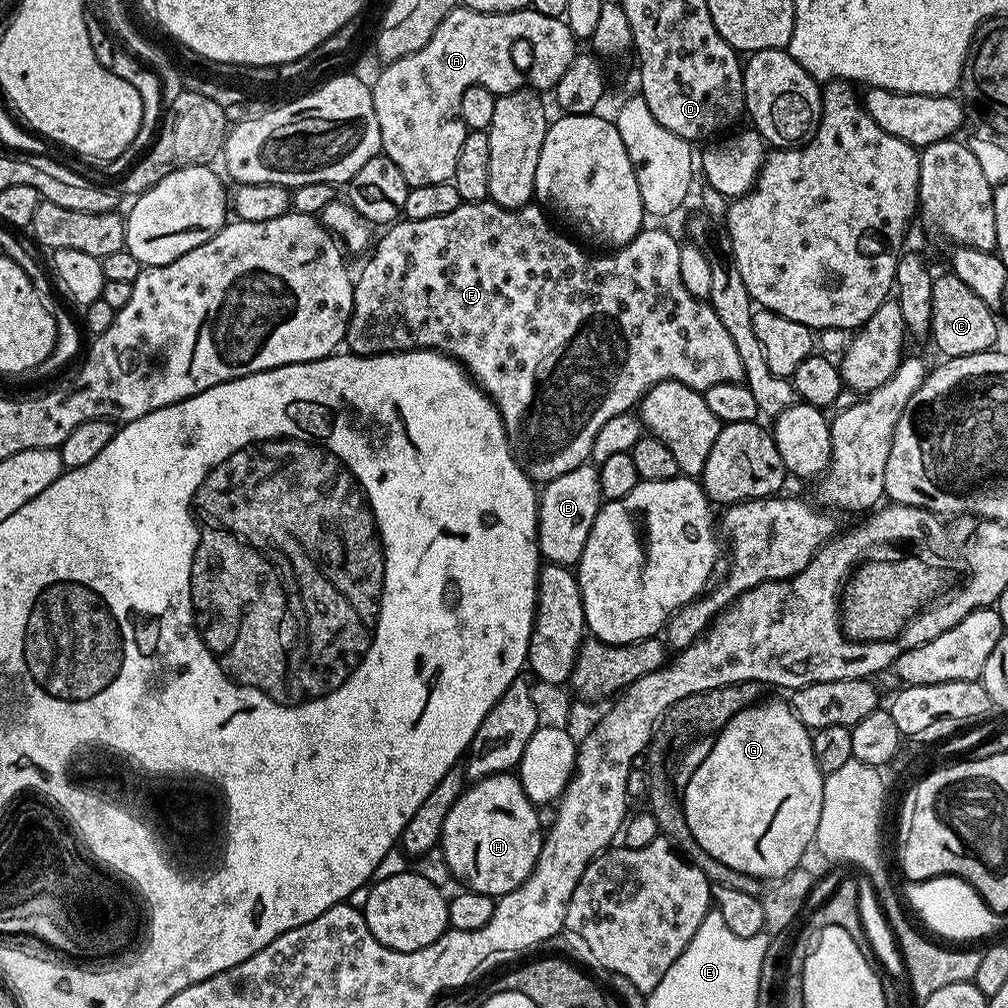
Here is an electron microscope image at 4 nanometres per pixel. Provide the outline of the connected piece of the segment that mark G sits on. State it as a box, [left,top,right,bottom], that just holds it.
[682,700,825,882]

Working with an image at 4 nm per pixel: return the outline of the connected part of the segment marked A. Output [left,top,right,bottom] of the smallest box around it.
[372,6,578,188]

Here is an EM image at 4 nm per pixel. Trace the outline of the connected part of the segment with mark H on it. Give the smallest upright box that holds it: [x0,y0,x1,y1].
[438,772,545,898]

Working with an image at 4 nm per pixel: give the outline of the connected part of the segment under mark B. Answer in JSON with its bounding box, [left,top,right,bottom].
[538,462,602,566]

